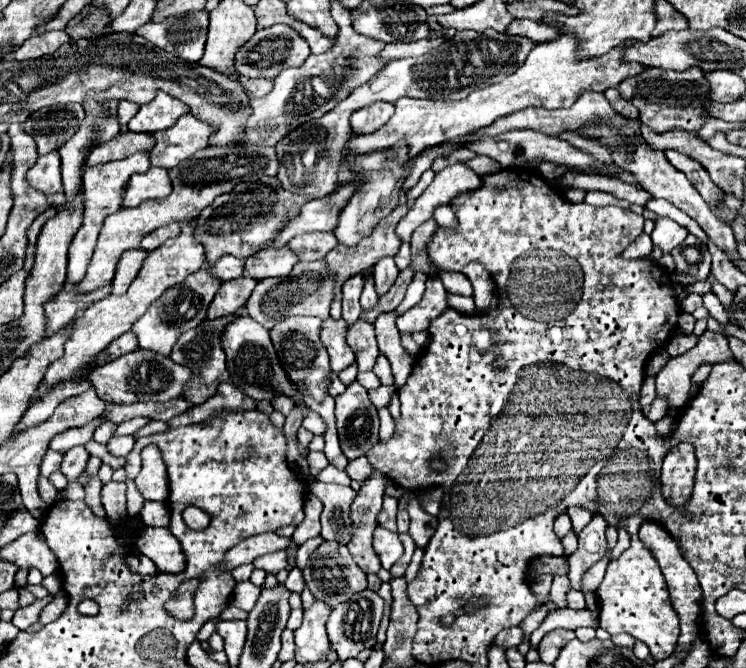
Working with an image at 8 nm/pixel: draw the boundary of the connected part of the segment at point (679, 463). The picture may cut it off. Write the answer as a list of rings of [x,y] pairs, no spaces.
[[[680,442],[676,448],[670,448],[662,464],[662,494],[668,504],[682,506],[690,498],[694,472],[696,452],[692,444]]]

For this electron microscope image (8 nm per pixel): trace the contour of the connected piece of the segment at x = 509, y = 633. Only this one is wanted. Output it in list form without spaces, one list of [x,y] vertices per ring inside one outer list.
[[[516,626],[516,628],[508,628],[508,630],[502,630],[496,640],[494,640],[494,646],[500,646],[504,650],[512,648],[512,646],[518,646],[522,642],[522,630]]]

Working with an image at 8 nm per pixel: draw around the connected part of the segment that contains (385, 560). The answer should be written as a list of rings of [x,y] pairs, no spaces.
[[[380,526],[374,532],[374,550],[382,560],[382,568],[386,568],[386,570],[390,570],[404,554],[404,546],[402,546],[398,534],[388,532],[386,528],[380,528]]]

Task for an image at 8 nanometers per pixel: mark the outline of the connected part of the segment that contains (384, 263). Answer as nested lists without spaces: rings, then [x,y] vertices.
[[[386,256],[384,260],[378,260],[374,264],[374,282],[376,282],[378,296],[382,296],[382,294],[386,294],[390,290],[390,286],[394,284],[398,272],[400,270],[398,270],[398,266],[396,266],[392,256]]]

